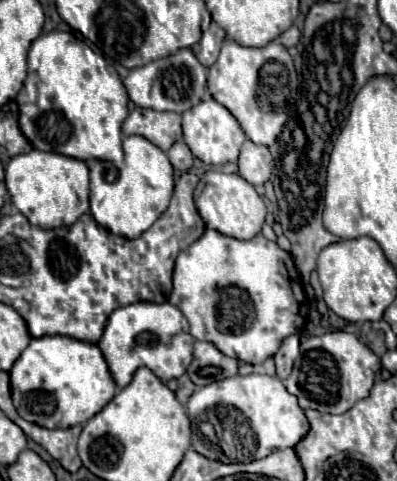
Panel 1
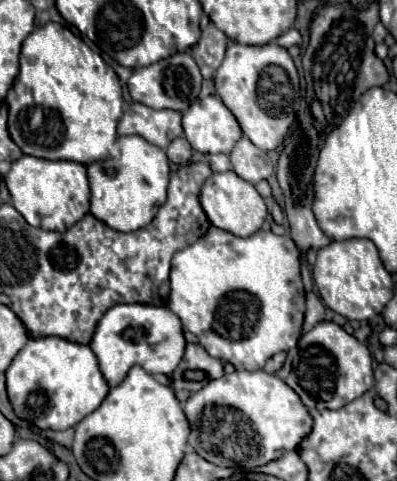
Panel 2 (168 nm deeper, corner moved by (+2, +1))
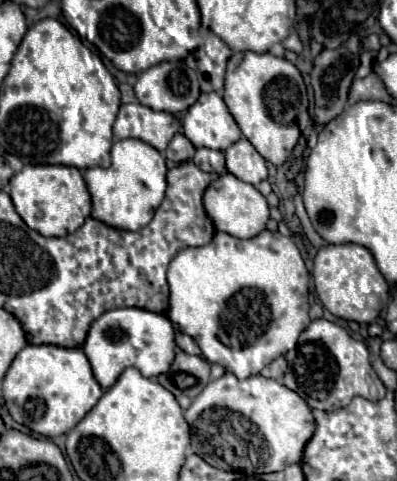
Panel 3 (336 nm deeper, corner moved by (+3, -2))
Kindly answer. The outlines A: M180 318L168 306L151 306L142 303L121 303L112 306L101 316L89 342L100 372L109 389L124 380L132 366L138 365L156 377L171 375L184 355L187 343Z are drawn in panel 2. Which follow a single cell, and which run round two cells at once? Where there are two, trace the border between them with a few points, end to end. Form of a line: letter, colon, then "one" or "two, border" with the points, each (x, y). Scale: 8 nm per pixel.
A: one

